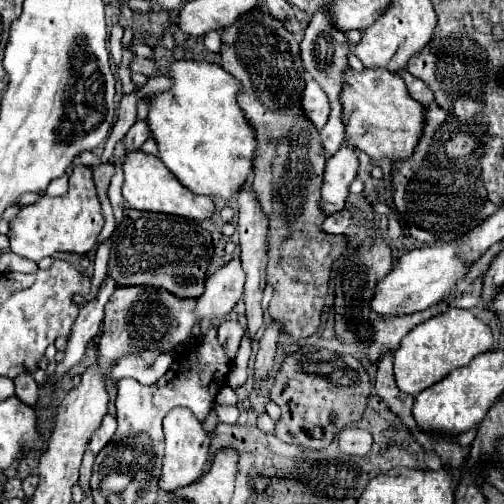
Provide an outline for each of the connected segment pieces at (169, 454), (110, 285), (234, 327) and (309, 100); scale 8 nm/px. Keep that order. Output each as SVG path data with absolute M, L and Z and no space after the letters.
M173 408L163 420L163 430L165 430L165 458L163 458L163 474L159 480L159 488L169 492L201 478L209 460L211 438L205 432L203 422L199 422L189 408Z
M107 276L101 282L101 286L97 288L97 296L81 308L81 316L77 316L77 324L73 324L73 332L69 336L69 346L65 348L65 358L63 358L63 362L57 364L57 372L55 372L57 380L69 368L79 364L87 342L99 334L99 328L103 322L103 310L105 310L109 296L113 294L113 290L115 290L115 280L111 276Z
M223 322L217 330L217 340L223 346L223 350L231 362L235 360L235 356L239 352L239 342L241 342L243 334L245 334L245 330L237 322Z
M309 80L305 86L303 108L305 108L305 112L309 112L309 118L313 120L313 124L317 124L317 128L321 130L329 118L331 106L329 106L327 94L323 92L323 88L315 80Z

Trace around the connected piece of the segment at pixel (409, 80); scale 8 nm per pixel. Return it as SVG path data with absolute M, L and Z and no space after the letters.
M399 70L399 76L403 76L405 84L409 86L411 94L415 96L417 102L421 102L421 104L431 104L433 102L433 90L421 78L417 78L417 76L413 76L411 72L405 72L405 70Z

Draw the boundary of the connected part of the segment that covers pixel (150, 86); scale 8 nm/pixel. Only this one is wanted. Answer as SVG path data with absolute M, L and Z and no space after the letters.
M167 75L151 77L142 89L137 92L141 94L141 97L148 96L150 94L166 91L172 86L172 84L172 79Z

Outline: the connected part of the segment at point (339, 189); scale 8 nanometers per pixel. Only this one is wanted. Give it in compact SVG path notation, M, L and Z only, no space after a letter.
M343 142L343 146L327 160L325 180L321 188L321 206L327 214L345 208L345 200L349 196L349 186L357 176L359 158L357 150L351 142Z

